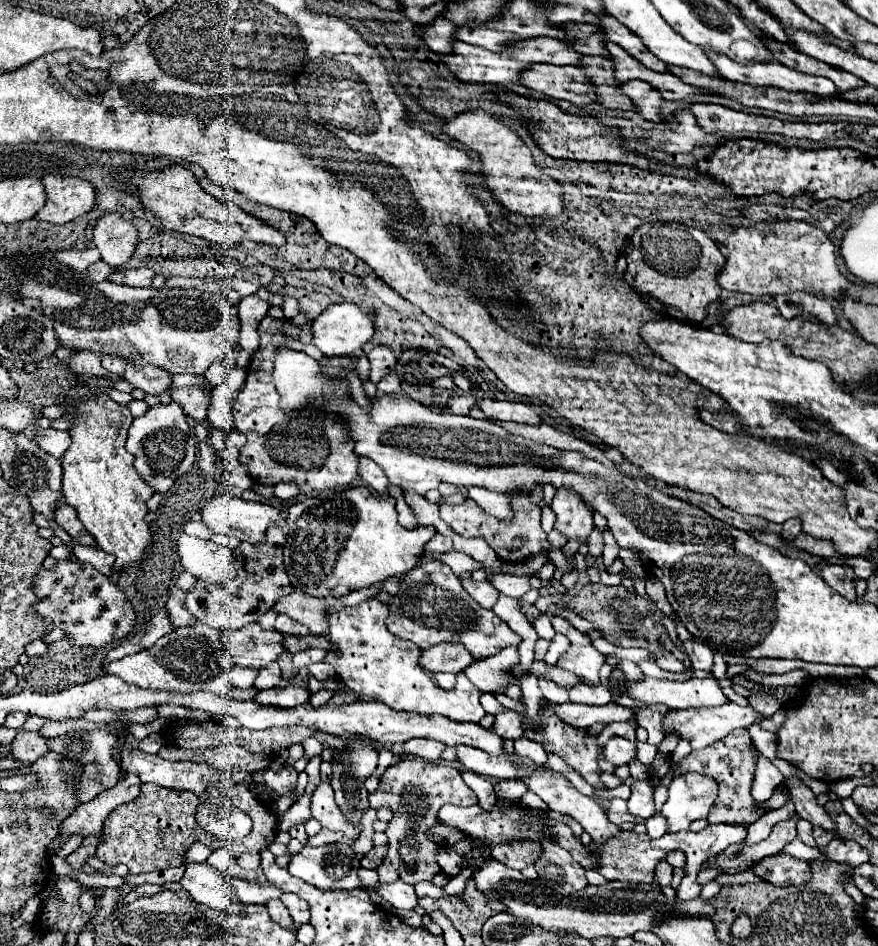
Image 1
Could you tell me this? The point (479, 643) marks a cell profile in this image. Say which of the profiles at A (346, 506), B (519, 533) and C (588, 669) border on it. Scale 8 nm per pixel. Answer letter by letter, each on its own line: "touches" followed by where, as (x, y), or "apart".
A: touches (411, 568)
B: apart
C: apart

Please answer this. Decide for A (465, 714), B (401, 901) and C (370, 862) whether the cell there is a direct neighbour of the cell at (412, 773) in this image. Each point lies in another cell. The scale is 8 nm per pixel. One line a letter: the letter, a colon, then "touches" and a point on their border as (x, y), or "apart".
A: apart
B: touches (397, 880)
C: touches (383, 858)

